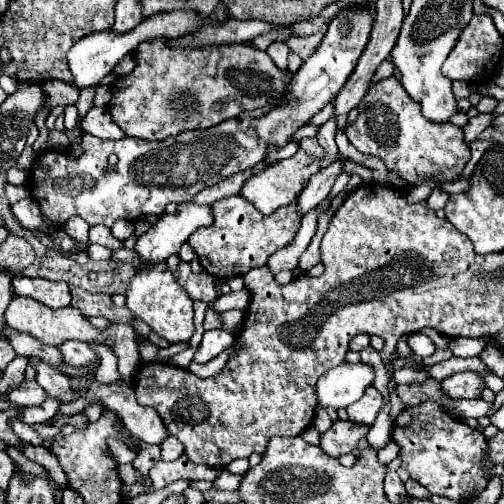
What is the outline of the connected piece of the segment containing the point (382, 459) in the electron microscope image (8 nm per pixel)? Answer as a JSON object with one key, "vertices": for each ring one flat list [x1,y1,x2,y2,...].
{"vertices":[[390,440,383,449,378,451,377,457,379,462,384,465,389,464,393,459,397,458,399,450,399,446]]}

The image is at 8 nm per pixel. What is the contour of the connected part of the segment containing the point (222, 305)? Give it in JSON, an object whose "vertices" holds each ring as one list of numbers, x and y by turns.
{"vertices":[[244,288,240,292,230,292,226,296,220,296,220,300,216,300,216,304,210,304,210,308,214,308,216,312,226,312,232,308,244,310,246,304,250,304,250,292]]}

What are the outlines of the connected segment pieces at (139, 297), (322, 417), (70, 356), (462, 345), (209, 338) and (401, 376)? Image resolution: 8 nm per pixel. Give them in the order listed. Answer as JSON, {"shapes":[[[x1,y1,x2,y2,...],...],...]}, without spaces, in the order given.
{"shapes":[[[158,264,152,270,140,272,130,280,128,292,126,292,126,306,134,314,134,318,144,320,152,332,168,340,170,344,186,342,194,334,194,310,192,310,192,298,188,298,188,292,176,284,176,278,172,272,168,272,166,264]],[[318,408,318,410,316,410,316,416,314,416,312,426,314,426,320,434,332,426,332,418,328,416,328,412,326,412,324,408]],[[66,340,64,344,56,346,64,358,66,364,70,366,94,366,98,364,98,356,88,348,86,342,78,340]],[[450,338,448,348,458,358,470,358,470,356,478,356,482,352,484,342,482,340,472,340,472,338]],[[208,330,204,332,204,338,194,354,194,362,198,364,206,364,212,358,216,358,220,352,224,352,226,348,230,348,234,342,234,334,226,332,226,330]],[[422,367,421,370,415,370,412,368,401,368,394,371,393,377,397,384,410,384,414,382,423,382,430,376,426,372,426,367]]]}

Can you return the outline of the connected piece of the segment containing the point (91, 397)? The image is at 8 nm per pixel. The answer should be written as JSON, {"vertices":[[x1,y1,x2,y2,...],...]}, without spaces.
{"vertices":[[96,378,90,380,90,388,88,388,88,392,86,392,84,396,80,396,80,400,74,400,72,404,64,404,64,406,60,406,55,416,50,418,50,420,47,420,45,423,52,425,59,415,74,416,74,414,82,412,84,408,88,408,88,406,92,406,92,404,100,404,100,406,104,406,106,410,116,412,116,414,122,418,124,426,126,426,126,428,128,428,128,430,130,430,138,440,142,440,142,442,148,442,148,444,160,444,160,442,168,436,168,430,164,428,164,424,160,424,160,416,156,414,156,410,154,410,154,408,140,406,140,404,136,402,136,396,134,396,134,388,132,388,132,384,126,384,126,382,102,384,102,382,98,382]]}

